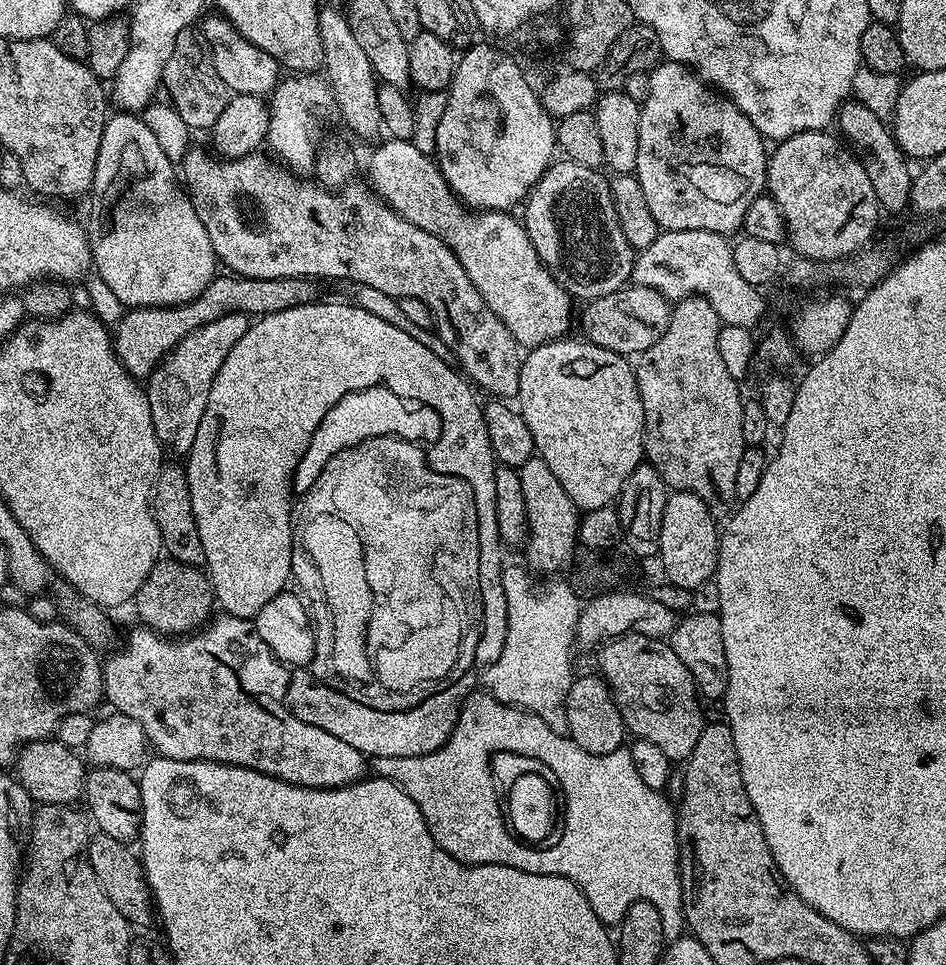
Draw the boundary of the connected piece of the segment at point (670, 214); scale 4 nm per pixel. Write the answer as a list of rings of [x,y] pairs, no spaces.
[[[665,59],[648,72],[650,94],[640,106],[638,162],[634,175],[646,194],[654,222],[662,230],[710,230],[729,234],[743,225],[750,202],[765,191],[768,182],[766,141],[760,131],[738,110],[733,100],[704,83],[691,68]]]

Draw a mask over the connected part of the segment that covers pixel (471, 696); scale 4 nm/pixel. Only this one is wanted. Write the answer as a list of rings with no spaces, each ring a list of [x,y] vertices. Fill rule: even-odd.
[[[487,690],[479,691],[469,691],[468,697],[465,698],[464,704],[460,708],[458,722],[454,726],[450,738],[438,750],[434,750],[430,754],[418,754],[417,756],[373,756],[370,760],[371,771],[383,780],[394,782],[402,790],[406,790],[406,794],[410,794],[410,798],[414,798],[418,810],[422,810],[422,818],[426,822],[426,826],[430,830],[430,834],[434,838],[436,845],[442,850],[446,850],[446,854],[454,857],[459,864],[514,866],[514,870],[526,870],[530,874],[550,874],[551,876],[570,878],[570,882],[574,882],[574,886],[578,886],[578,890],[582,890],[582,894],[586,894],[586,902],[590,902],[594,914],[598,914],[598,918],[605,926],[619,925],[620,921],[624,919],[626,910],[630,910],[630,906],[634,906],[634,902],[645,900],[655,906],[658,914],[662,914],[665,941],[671,942],[677,940],[686,928],[684,923],[684,899],[682,898],[682,886],[680,885],[680,847],[678,846],[678,838],[676,837],[677,809],[673,805],[672,808],[668,805],[668,800],[664,797],[665,793],[646,786],[646,782],[642,782],[642,778],[638,775],[638,769],[634,766],[634,758],[630,758],[627,747],[622,746],[610,754],[602,754],[601,756],[598,754],[590,754],[586,750],[582,750],[582,746],[574,743],[571,736],[567,734],[554,734],[554,730],[550,730],[550,726],[546,726],[546,722],[542,722],[542,718],[530,714],[525,708],[513,708],[511,704],[498,702]],[[513,751],[531,753],[532,756],[537,756],[537,758],[539,756],[548,756],[548,764],[556,764],[558,776],[563,781],[564,788],[567,789],[568,844],[556,844],[556,848],[552,848],[552,852],[528,852],[528,848],[520,848],[519,844],[513,844],[512,840],[504,835],[504,830],[500,826],[500,817],[498,811],[496,811],[496,802],[493,800],[491,787],[488,785],[489,764],[495,752]]]

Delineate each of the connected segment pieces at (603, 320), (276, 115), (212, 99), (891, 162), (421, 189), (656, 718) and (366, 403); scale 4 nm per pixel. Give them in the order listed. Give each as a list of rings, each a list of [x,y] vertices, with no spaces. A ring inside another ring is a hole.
[[[632,282],[627,286],[614,290],[605,296],[599,296],[596,300],[589,300],[583,305],[584,308],[578,312],[578,328],[582,331],[583,339],[590,344],[597,344],[606,350],[614,350],[625,358],[639,357],[641,352],[650,350],[650,346],[654,346],[654,342],[658,342],[658,338],[662,338],[662,334],[666,330],[666,326],[670,326],[670,318],[672,317],[673,301],[668,300],[658,290],[650,290],[650,286],[642,286],[641,284]]]
[[[292,74],[281,79],[276,89],[270,93],[268,104],[267,147],[272,147],[271,155],[279,163],[304,174],[315,165],[318,139],[316,140],[316,116],[324,112],[324,107],[333,103],[332,90],[327,79],[316,74]]]
[[[195,27],[184,28],[182,34],[174,38],[174,50],[166,61],[162,88],[165,93],[168,91],[167,99],[178,110],[182,122],[186,122],[189,130],[210,130],[214,122],[218,122],[222,110],[226,110],[230,93],[226,82],[218,78],[218,70],[214,70],[214,58],[203,31]]]
[[[848,100],[841,105],[837,112],[837,126],[840,126],[841,137],[853,156],[866,171],[870,186],[874,189],[881,209],[885,212],[900,212],[911,203],[913,171],[910,170],[908,158],[897,145],[896,137],[885,119],[868,106],[857,100]]]
[[[385,139],[385,144],[380,144],[372,152],[372,157],[368,160],[368,177],[367,183],[370,185],[371,191],[377,197],[380,197],[385,204],[391,206],[395,212],[399,213],[402,218],[406,218],[410,222],[414,222],[414,226],[418,226],[422,230],[426,230],[430,234],[434,234],[440,241],[451,248],[453,254],[458,258],[458,262],[462,262],[462,270],[466,270],[466,274],[470,278],[470,282],[482,294],[482,298],[486,302],[486,306],[490,310],[494,310],[494,314],[498,314],[498,318],[502,318],[502,322],[506,326],[506,330],[510,330],[510,334],[516,339],[517,344],[523,346],[525,349],[537,348],[540,344],[545,344],[551,340],[559,340],[569,335],[568,327],[573,327],[574,324],[574,308],[572,312],[572,304],[574,305],[573,297],[569,296],[561,284],[552,277],[550,270],[540,263],[538,254],[534,250],[534,246],[528,237],[528,231],[524,229],[523,223],[519,219],[516,220],[511,215],[511,211],[483,211],[483,210],[469,210],[462,201],[452,192],[452,188],[447,184],[446,178],[440,173],[440,168],[437,161],[432,156],[422,154],[422,150],[418,150],[418,146],[414,146],[411,140],[396,140]]]
[[[633,630],[617,640],[608,641],[599,652],[599,675],[612,692],[625,729],[635,739],[654,742],[668,760],[687,761],[698,743],[698,734],[702,734],[706,717],[700,709],[702,697],[696,690],[690,670],[682,666],[682,658],[674,654],[671,643]]]
[[[383,386],[363,388],[357,392],[346,394],[346,398],[334,402],[334,406],[330,406],[326,418],[322,418],[322,422],[318,422],[318,430],[314,430],[314,434],[306,446],[306,454],[302,454],[302,458],[294,470],[292,491],[296,494],[308,492],[310,486],[314,486],[314,482],[318,482],[318,474],[326,466],[326,462],[330,462],[330,458],[334,458],[334,454],[338,454],[350,446],[379,436],[397,436],[399,440],[425,442],[424,440],[430,439],[431,436],[433,439],[437,435],[437,424],[437,417],[431,411],[422,410],[421,405],[403,400],[398,394],[394,394],[394,390]]]

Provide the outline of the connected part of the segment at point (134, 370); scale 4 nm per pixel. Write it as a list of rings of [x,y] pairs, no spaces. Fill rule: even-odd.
[[[217,274],[194,298],[173,308],[130,308],[123,314],[120,325],[114,328],[114,347],[120,364],[132,376],[147,378],[152,369],[176,348],[186,334],[214,322],[231,312],[242,312],[249,318],[269,316],[278,310],[290,310],[294,306],[306,306],[321,299],[316,289],[317,281],[306,276],[290,278],[241,278],[235,274]]]

